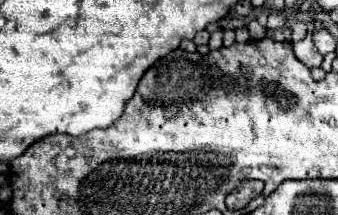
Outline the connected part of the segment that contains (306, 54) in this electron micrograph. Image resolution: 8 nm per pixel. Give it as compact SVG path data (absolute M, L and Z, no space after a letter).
M312 25L308 27L306 39L300 41L300 43L294 43L294 53L296 53L296 57L298 57L304 65L308 65L310 69L322 65L322 55L316 51L316 47L314 47L314 43L312 43Z

